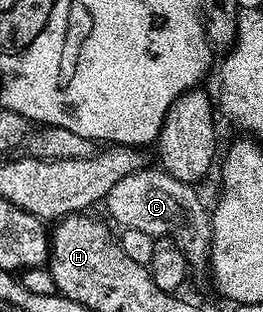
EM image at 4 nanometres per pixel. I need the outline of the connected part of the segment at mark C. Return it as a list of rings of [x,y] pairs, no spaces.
[[[141,167],[137,173],[118,179],[106,198],[108,213],[125,229],[146,231],[153,239],[171,238],[186,255],[193,270],[209,264],[212,251],[212,215],[209,206],[200,202],[193,186],[174,179],[159,167]]]

